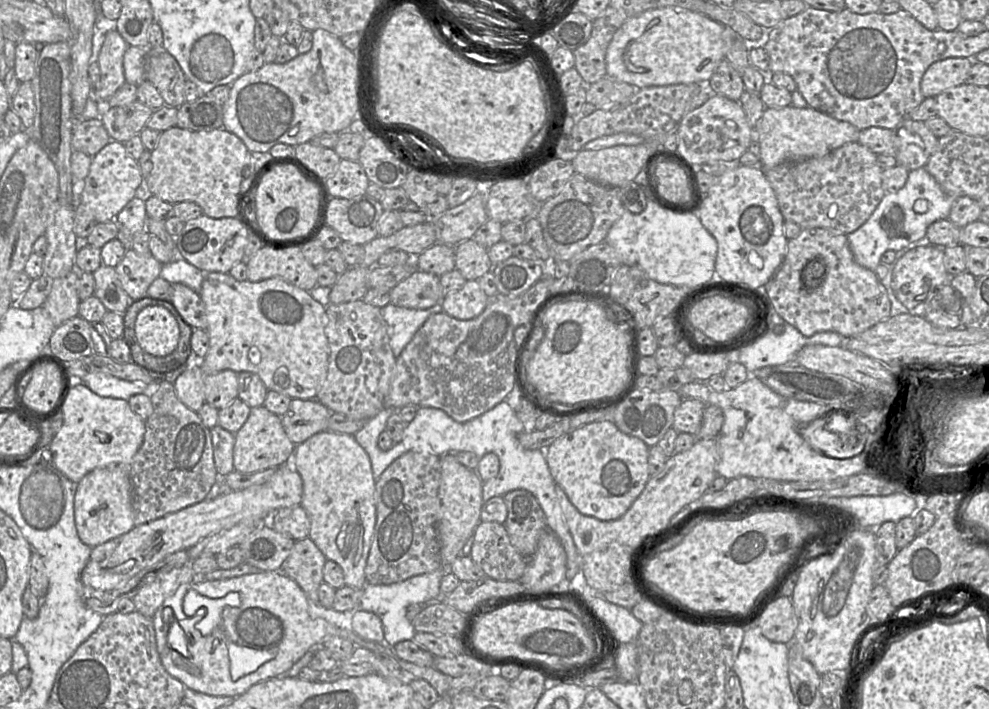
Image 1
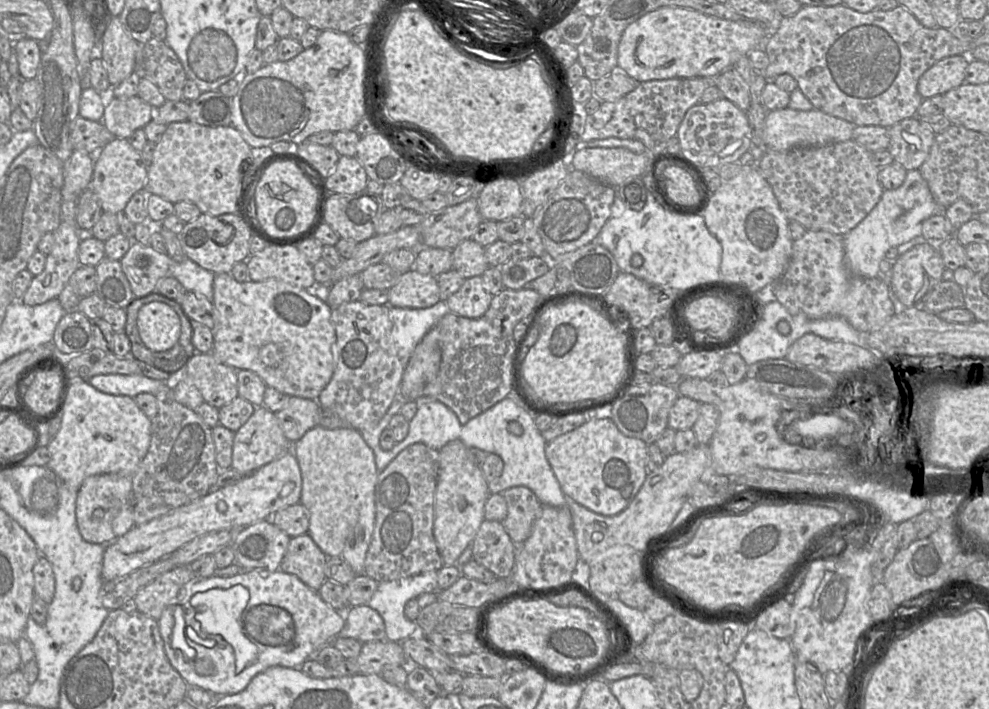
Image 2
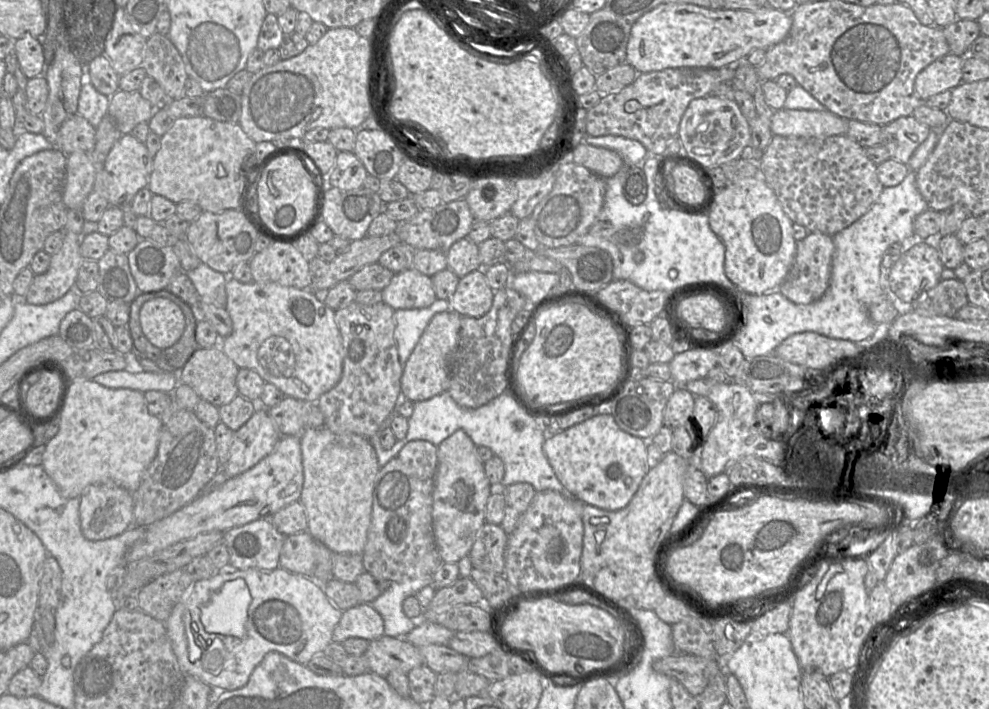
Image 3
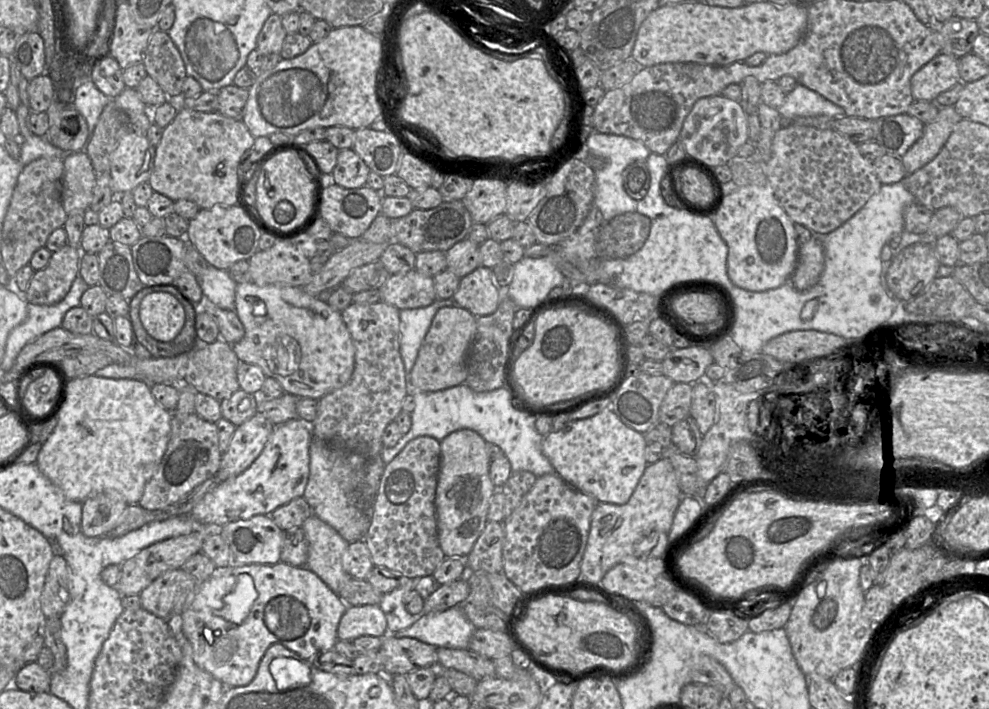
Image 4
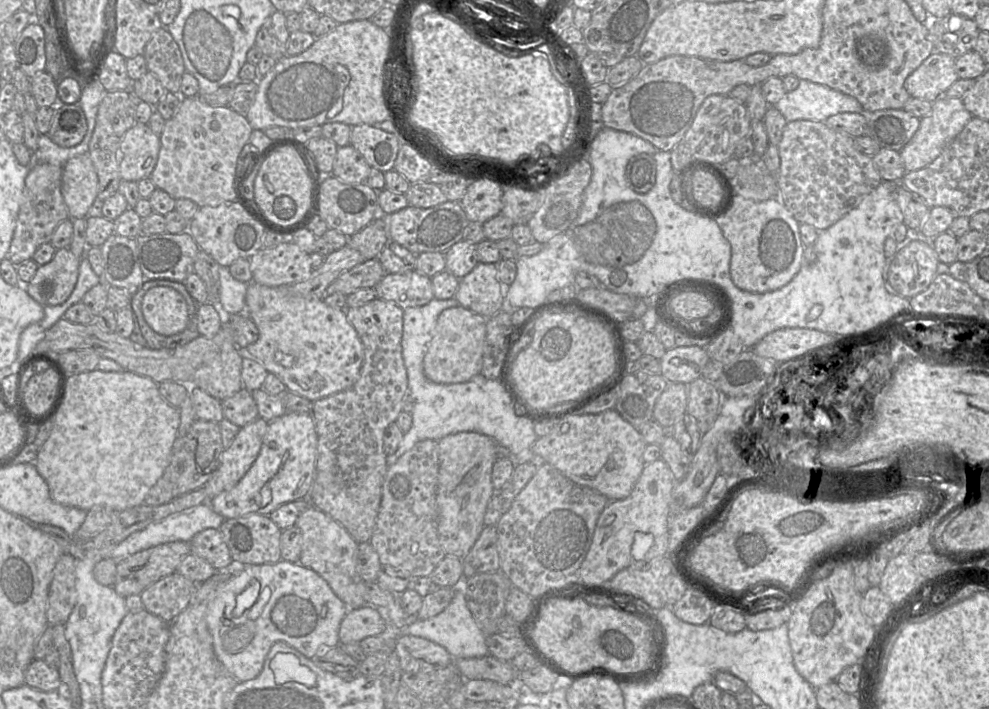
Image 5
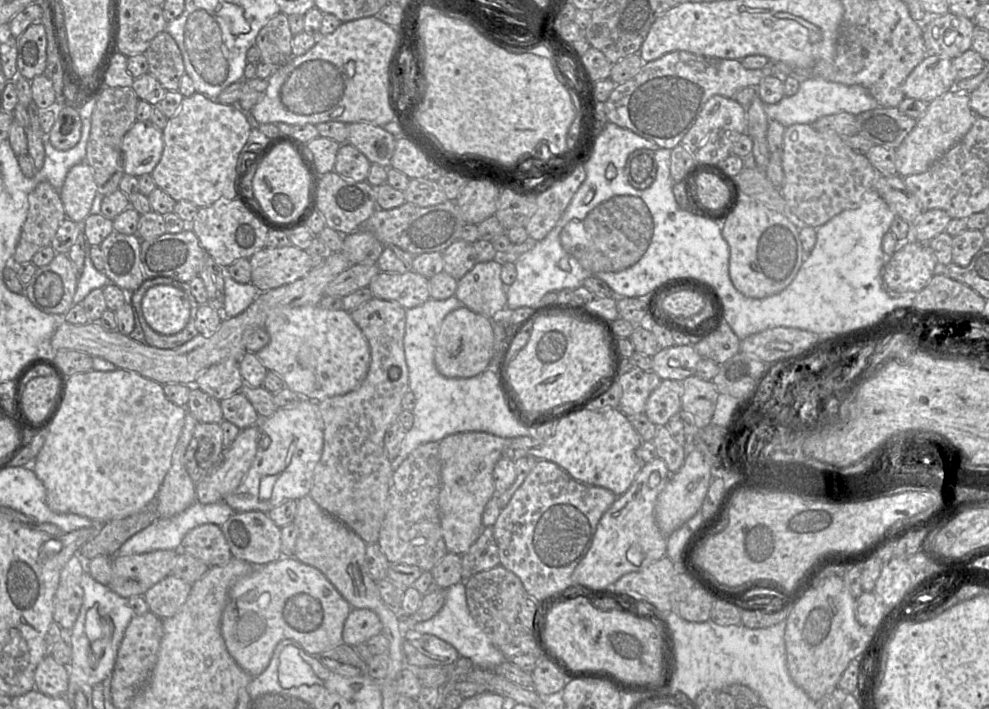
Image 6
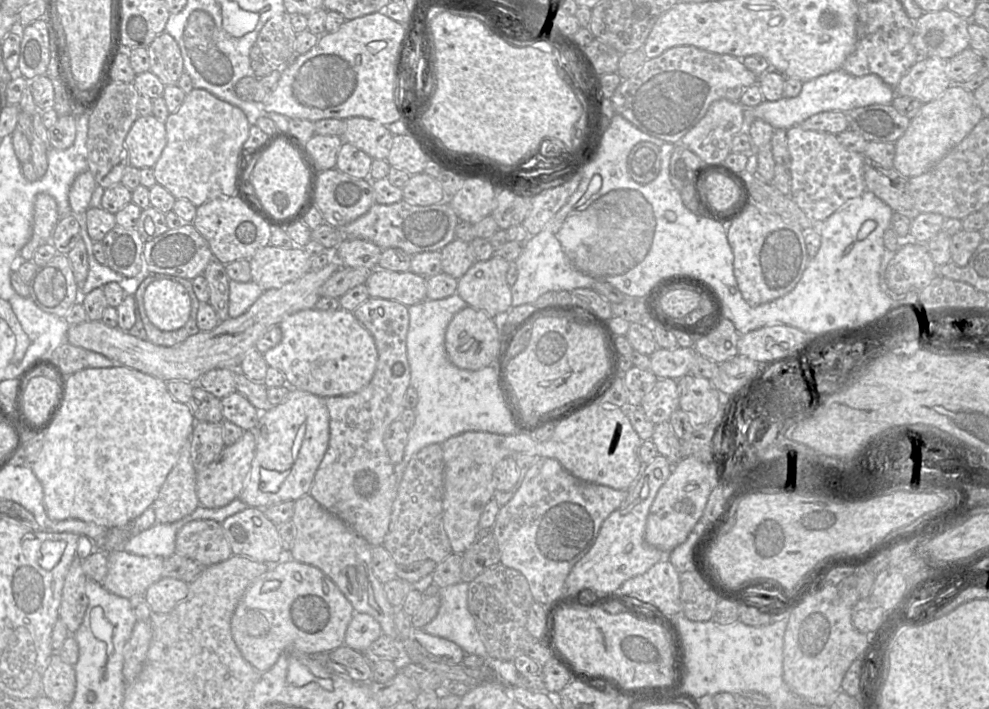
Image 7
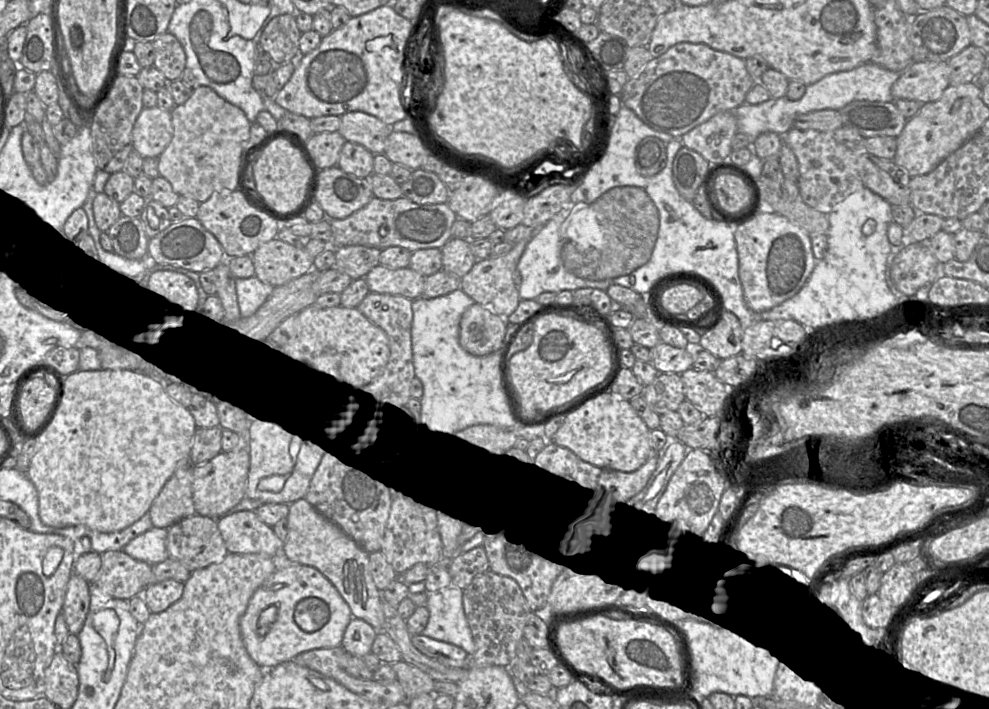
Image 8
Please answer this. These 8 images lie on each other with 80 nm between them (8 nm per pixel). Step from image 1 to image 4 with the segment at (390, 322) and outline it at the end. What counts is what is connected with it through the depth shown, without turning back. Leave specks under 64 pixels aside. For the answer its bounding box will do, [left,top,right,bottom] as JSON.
[400,298,458,375]

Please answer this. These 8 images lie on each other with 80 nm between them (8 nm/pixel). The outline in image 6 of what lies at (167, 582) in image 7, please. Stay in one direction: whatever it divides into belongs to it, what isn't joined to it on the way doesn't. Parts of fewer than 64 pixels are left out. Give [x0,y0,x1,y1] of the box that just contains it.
[144,574,192,619]

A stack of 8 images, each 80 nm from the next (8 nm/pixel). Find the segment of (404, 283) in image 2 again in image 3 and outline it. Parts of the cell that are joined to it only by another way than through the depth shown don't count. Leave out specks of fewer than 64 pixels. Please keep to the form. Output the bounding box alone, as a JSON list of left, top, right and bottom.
[382,267,437,311]

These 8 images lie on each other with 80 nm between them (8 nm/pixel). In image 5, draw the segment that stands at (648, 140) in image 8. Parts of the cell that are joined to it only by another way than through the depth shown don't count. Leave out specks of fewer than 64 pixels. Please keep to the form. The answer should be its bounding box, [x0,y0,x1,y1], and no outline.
[625,153,656,194]

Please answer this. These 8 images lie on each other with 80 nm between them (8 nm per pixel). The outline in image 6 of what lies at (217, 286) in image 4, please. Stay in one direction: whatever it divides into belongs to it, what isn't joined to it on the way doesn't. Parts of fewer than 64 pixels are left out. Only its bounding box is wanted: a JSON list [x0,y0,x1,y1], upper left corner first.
[222,274,260,318]

